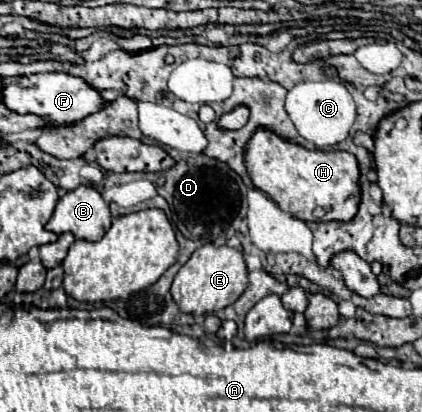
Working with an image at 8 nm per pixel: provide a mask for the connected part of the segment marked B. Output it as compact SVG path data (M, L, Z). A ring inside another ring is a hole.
M78 187L68 191L56 205L52 219L46 223L48 231L56 235L74 233L76 239L100 241L110 229L112 215L108 203L94 187Z

